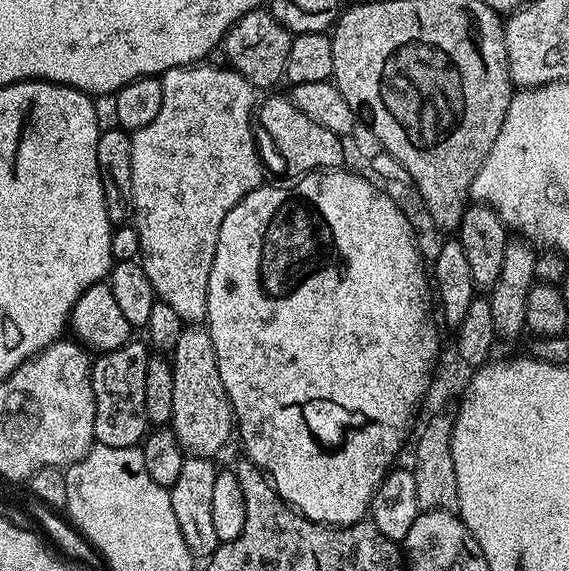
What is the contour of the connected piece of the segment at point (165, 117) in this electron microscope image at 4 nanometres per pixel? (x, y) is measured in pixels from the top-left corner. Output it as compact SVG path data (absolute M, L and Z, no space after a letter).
M201 62L195 66L187 68L171 68L163 73L161 79L162 106L159 107L158 114L152 122L142 126L141 129L131 133L132 145L130 146L130 178L134 182L132 191L132 210L134 213L134 225L140 243L140 253L138 259L140 265L146 270L146 278L156 291L156 305L154 310L150 310L150 322L146 329L147 343L151 345L157 353L168 354L175 348L178 338L184 333L185 322L200 322L208 314L208 287L210 286L210 266L214 266L214 254L218 250L218 230L222 230L222 222L226 222L226 214L238 206L238 202L246 194L250 194L254 189L261 187L265 183L264 168L260 165L260 156L256 153L256 136L252 133L254 128L254 109L258 104L257 89L241 72L233 70L231 67L211 68L208 62Z

